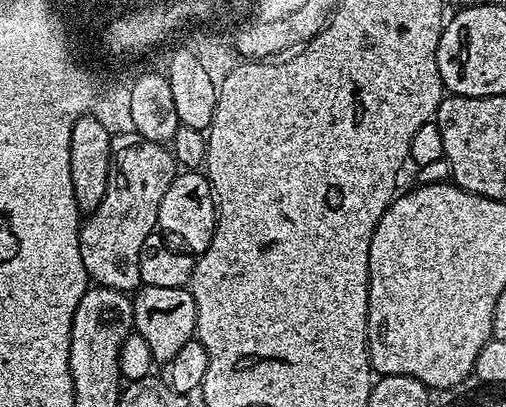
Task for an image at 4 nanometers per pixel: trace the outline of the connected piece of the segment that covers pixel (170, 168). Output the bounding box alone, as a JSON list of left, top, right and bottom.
[80,128,178,292]

